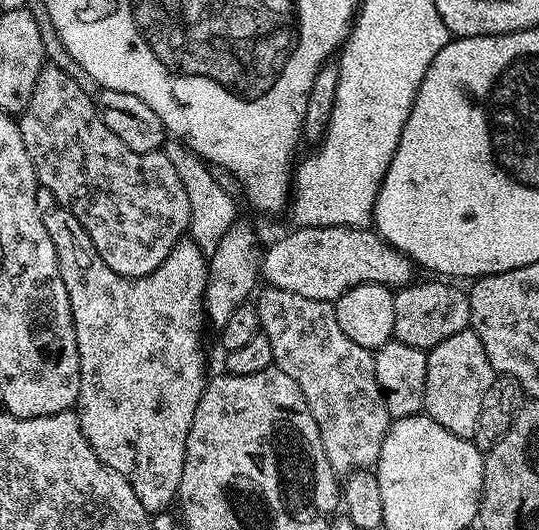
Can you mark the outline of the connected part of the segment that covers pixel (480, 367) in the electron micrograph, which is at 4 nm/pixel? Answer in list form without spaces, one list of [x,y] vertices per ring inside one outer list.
[[[467,328],[456,332],[456,336],[448,336],[448,340],[440,340],[440,344],[432,347],[427,355],[428,380],[424,380],[424,404],[422,405],[426,417],[436,420],[440,428],[448,428],[461,438],[473,439],[476,424],[480,420],[480,412],[486,407],[488,399],[496,386],[496,371],[488,360],[488,352],[484,352],[484,344],[480,344],[480,336]]]

